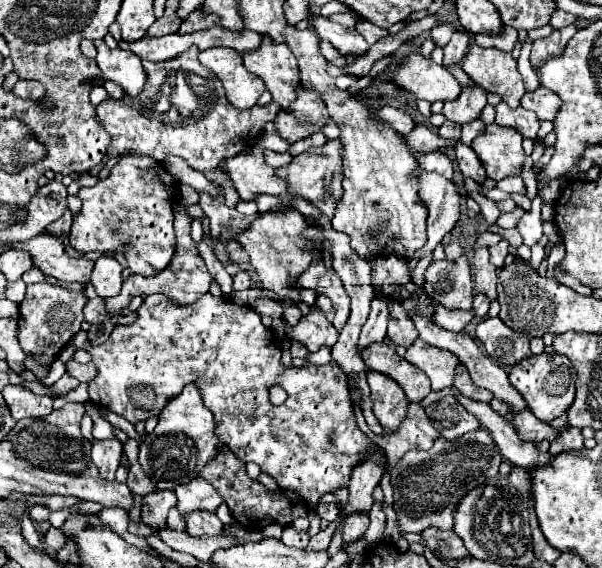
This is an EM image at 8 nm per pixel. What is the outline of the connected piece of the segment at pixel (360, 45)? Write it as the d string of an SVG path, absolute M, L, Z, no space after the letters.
M317 16L313 20L313 26L315 26L317 36L329 40L343 56L349 56L351 54L355 58L361 58L371 48L357 30L353 30L353 28L349 30L349 28L339 26L339 24L333 24L333 22L329 22L323 16Z

